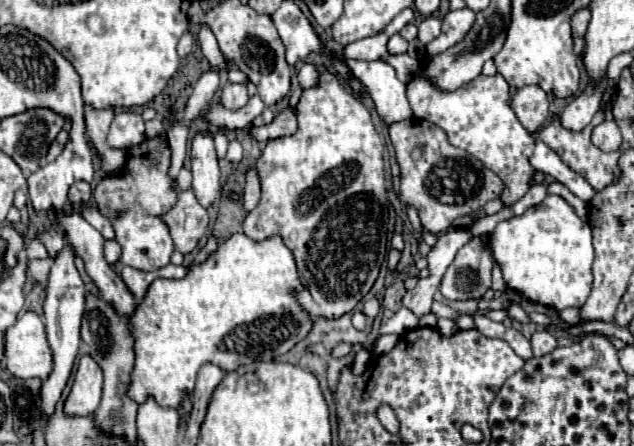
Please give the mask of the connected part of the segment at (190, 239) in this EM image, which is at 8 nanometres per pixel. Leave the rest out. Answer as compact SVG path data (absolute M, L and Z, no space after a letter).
M181 190L177 204L161 216L171 230L175 248L181 254L191 254L205 234L209 216L207 210L197 202L193 190Z

